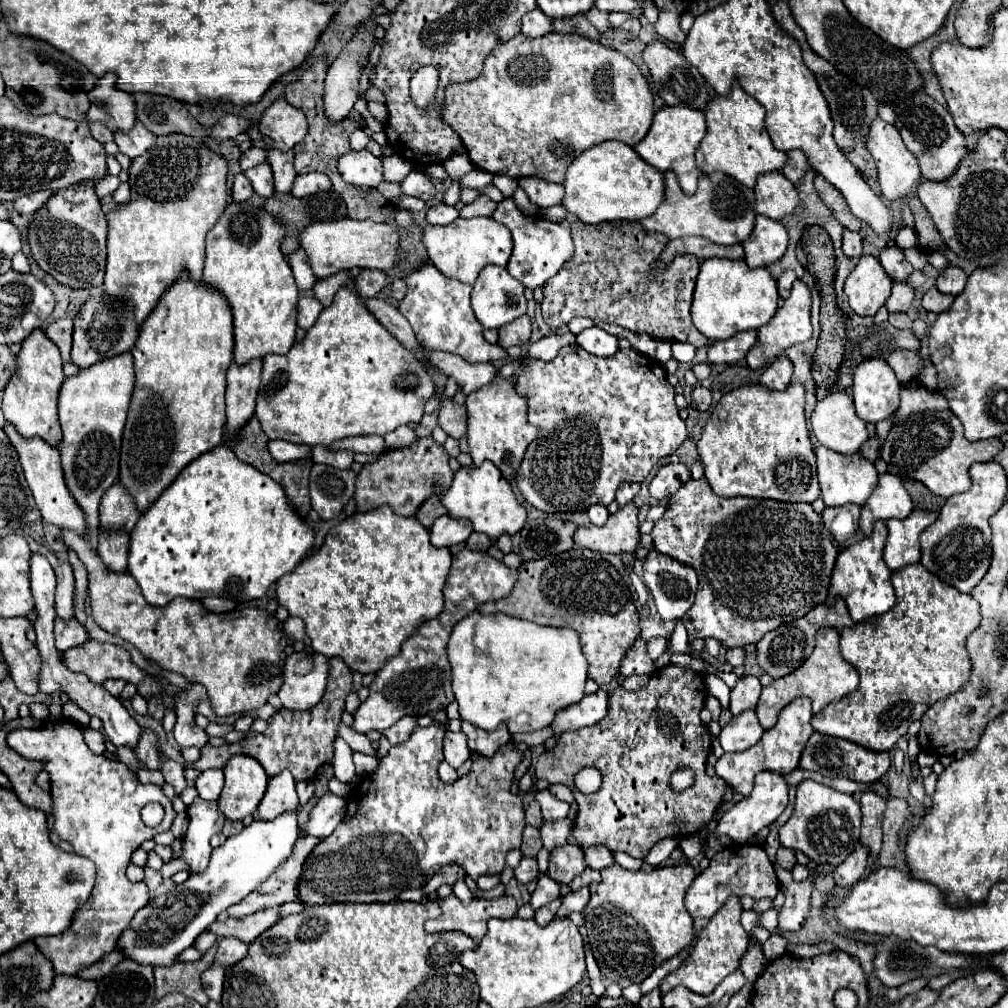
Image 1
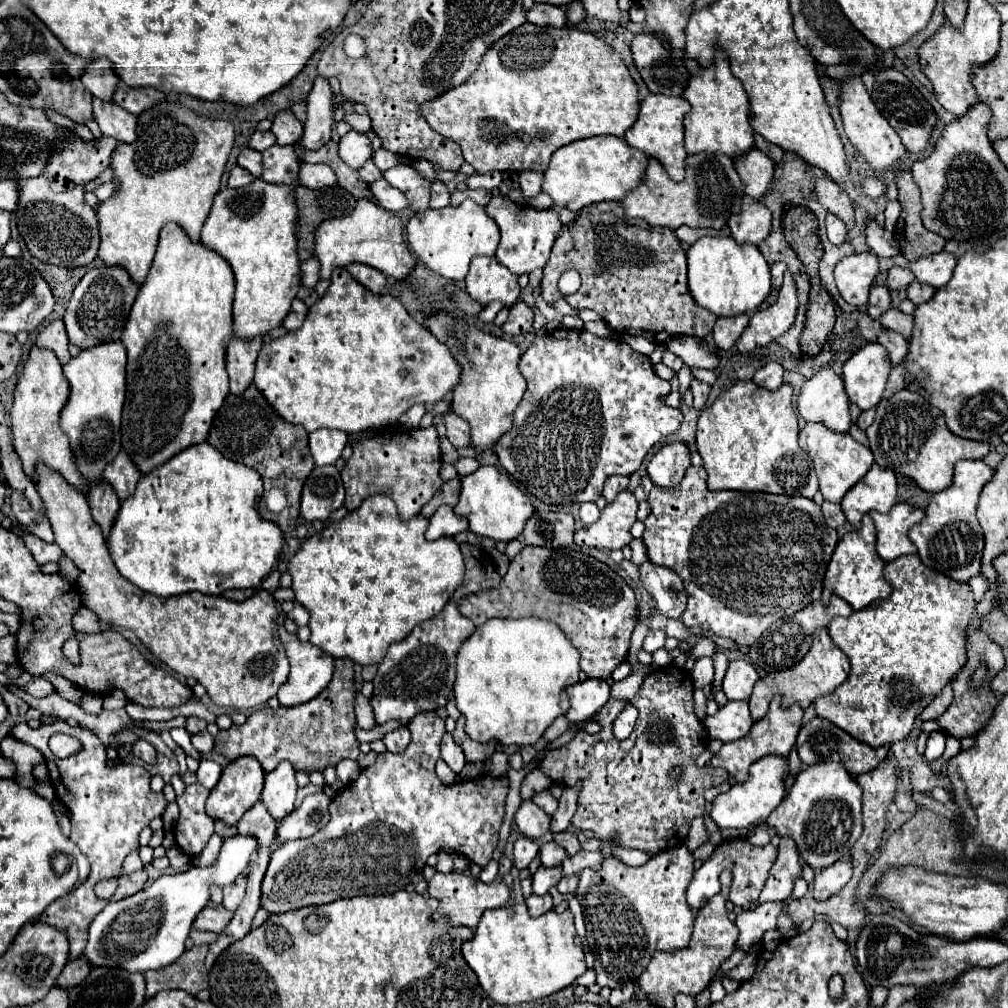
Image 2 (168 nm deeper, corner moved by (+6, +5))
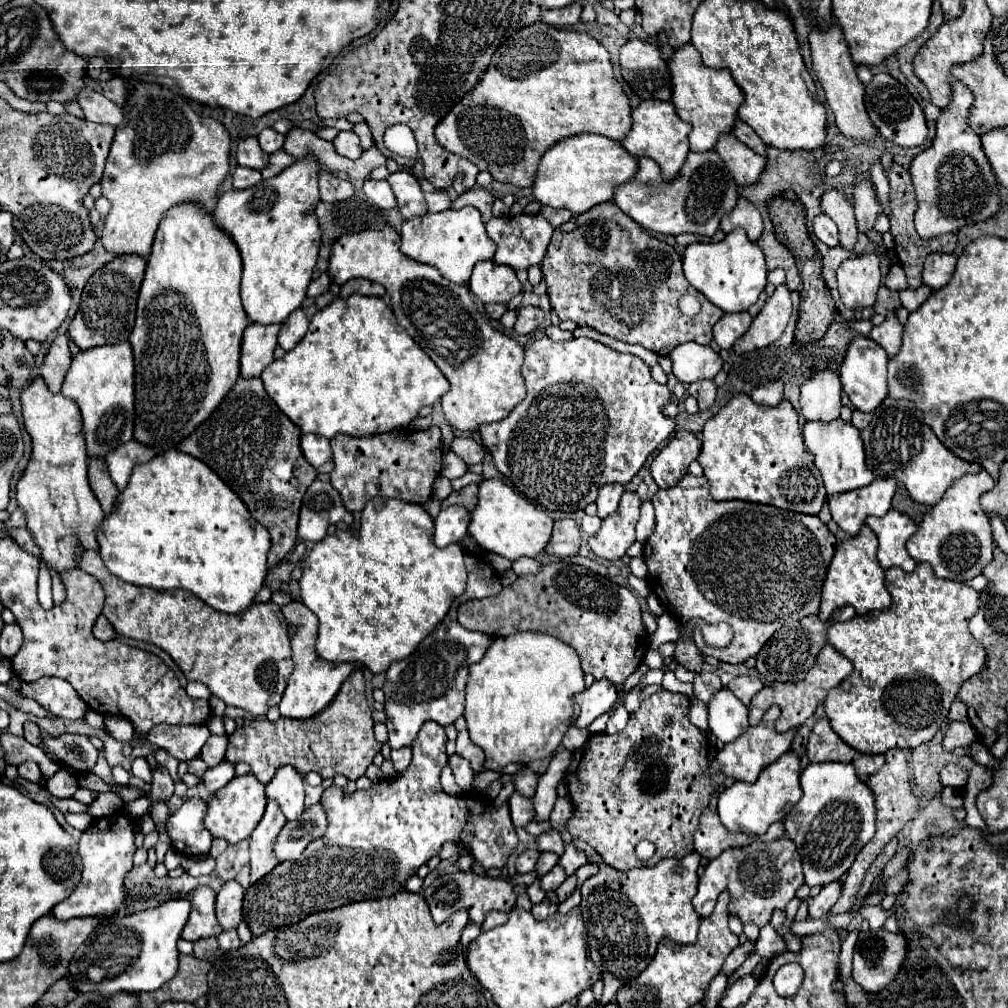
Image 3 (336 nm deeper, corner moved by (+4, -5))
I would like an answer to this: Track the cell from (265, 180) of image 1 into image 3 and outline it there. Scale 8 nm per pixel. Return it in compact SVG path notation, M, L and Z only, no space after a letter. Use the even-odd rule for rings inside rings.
M249 137L249 139L241 141L239 147L237 147L237 161L239 161L241 167L261 171L267 165L267 159L269 159L269 155L261 151L255 137Z

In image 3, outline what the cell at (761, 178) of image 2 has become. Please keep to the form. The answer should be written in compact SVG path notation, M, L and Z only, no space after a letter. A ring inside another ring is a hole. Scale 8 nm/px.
M733 135L721 137L715 151L725 161L731 175L735 177L737 185L741 185L741 187L755 185L759 181L761 173L765 171L767 161L761 155L757 155L753 149L749 149L745 143L735 139Z

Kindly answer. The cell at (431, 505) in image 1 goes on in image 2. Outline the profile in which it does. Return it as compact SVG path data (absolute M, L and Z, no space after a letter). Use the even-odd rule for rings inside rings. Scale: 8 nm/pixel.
M455 477L455 479L451 479L451 481L447 481L447 483L441 485L441 489L433 495L433 499L421 509L421 513L423 513L425 517L431 517L431 515L435 513L435 509L441 507L443 503L445 503L445 505L451 505L451 507L457 505L459 493L461 493L461 481L459 481L459 477Z

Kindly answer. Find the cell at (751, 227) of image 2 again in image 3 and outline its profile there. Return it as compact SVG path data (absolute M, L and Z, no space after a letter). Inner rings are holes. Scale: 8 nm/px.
M739 197L737 205L735 205L735 211L731 211L731 215L725 215L723 217L723 223L721 223L721 229L725 233L731 233L733 229L737 227L743 227L747 231L747 237L749 241L757 241L763 233L763 221L761 221L761 213L757 211L757 207L753 203L749 203L747 199Z

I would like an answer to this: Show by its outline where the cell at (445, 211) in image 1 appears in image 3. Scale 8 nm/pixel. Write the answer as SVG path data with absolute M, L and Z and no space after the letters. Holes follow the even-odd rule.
M421 179L419 183L425 193L425 201L429 205L429 213L439 213L439 211L445 211L451 207L451 199L449 199L447 191L439 191L439 189L431 187L431 183L425 179Z

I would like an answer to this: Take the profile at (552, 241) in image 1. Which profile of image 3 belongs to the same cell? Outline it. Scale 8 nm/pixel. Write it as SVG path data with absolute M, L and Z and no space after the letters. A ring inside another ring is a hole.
M505 215L505 217L493 217L485 223L489 237L497 243L497 253L493 257L495 263L499 265L507 265L513 271L527 271L533 265L541 265L545 259L545 251L547 245L551 241L551 233L553 233L553 225L541 215Z

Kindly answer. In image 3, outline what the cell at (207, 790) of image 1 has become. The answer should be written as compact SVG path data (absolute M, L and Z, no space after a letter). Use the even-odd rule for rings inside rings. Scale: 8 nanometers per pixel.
M223 761L223 763L219 763L217 767L211 767L211 769L205 771L203 783L205 783L205 787L209 789L209 793L213 795L213 793L219 791L221 787L225 787L233 777L235 777L233 765L227 763L227 761Z

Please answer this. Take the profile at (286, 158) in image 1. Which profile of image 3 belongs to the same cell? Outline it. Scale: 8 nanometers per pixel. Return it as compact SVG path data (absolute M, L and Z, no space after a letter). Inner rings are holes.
M283 149L281 151L275 151L269 157L269 165L261 171L261 175L263 175L263 179L271 179L271 177L279 175L283 169L287 169L291 163L295 163L295 159L289 153L285 153Z

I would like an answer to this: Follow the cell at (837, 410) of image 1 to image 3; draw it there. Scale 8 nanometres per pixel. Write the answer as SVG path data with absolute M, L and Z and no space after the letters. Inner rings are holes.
M823 371L801 385L801 413L807 421L835 421L841 413L841 381L837 373Z

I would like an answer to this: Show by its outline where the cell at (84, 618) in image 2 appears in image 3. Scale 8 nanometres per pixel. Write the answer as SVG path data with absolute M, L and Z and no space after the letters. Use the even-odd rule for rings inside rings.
M99 615L95 625L93 625L93 635L99 639L99 641L111 641L115 637L115 629L111 627L111 623L107 621L105 615Z

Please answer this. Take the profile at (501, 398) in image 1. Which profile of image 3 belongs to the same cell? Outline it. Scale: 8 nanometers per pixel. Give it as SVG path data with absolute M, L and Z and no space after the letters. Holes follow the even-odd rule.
M391 225L379 231L367 229L341 235L331 247L331 281L343 285L349 279L365 277L387 289L399 325L413 335L451 383L451 389L441 397L443 413L451 427L477 431L485 423L505 419L525 397L521 377L523 347L491 327L489 319L477 311L467 285L451 283L431 265L409 259L401 253L399 241L399 233Z

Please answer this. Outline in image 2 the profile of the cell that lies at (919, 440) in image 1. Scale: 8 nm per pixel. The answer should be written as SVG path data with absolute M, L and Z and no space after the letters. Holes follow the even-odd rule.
M901 389L893 397L881 399L875 411L875 421L865 431L875 463L911 477L923 491L937 493L947 489L953 481L953 467L957 461L983 459L989 451L989 443L953 435L945 425L943 413L931 407L919 393Z

